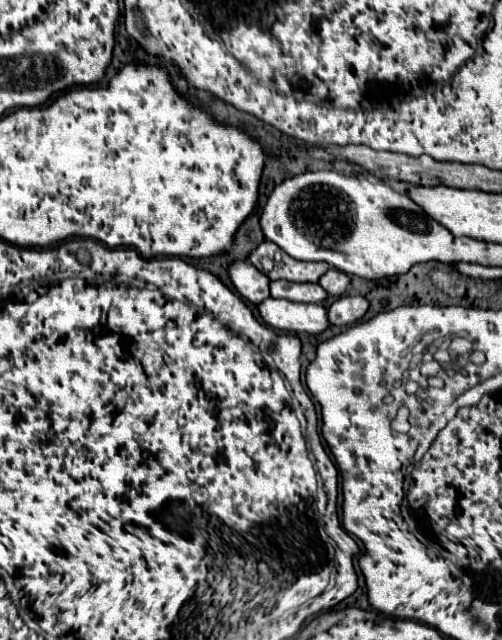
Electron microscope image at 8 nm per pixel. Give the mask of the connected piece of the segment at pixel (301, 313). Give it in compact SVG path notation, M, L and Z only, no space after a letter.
M269 297L259 305L259 313L267 325L279 331L319 335L329 327L327 309L321 303L293 303Z

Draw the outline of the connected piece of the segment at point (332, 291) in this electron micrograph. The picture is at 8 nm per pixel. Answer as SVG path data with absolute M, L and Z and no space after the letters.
M329 269L321 279L319 279L319 285L329 293L329 295L335 295L335 297L341 297L347 287L351 285L351 277L337 271L337 269Z

